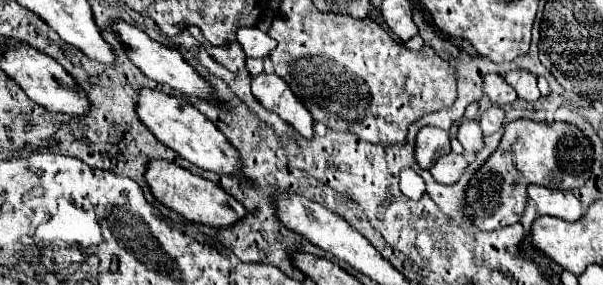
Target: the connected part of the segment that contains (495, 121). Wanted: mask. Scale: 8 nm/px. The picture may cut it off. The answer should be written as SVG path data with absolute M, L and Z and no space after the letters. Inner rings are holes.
M492 106L480 114L480 126L484 136L494 134L498 128L504 126L504 110L500 106Z

